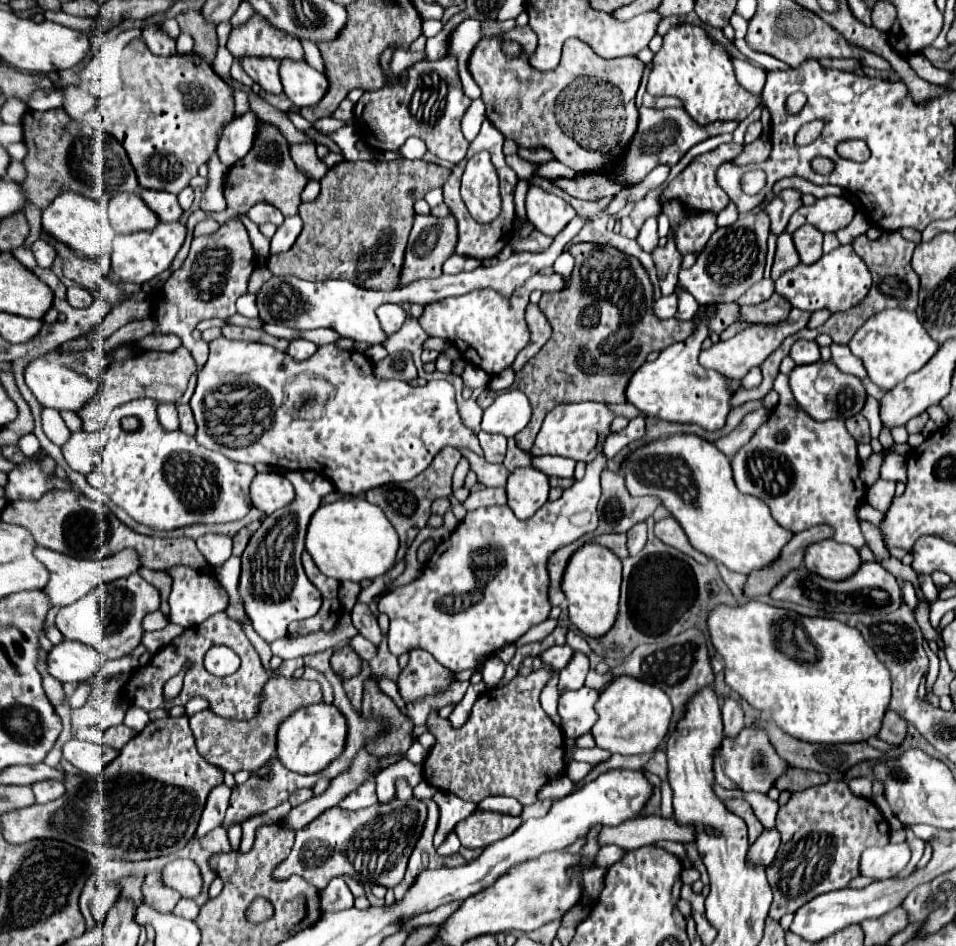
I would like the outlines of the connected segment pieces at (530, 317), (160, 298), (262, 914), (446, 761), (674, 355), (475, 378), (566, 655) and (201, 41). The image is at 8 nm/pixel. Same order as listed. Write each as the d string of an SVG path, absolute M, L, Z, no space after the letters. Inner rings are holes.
M535 304L527 306L527 314L525 316L527 316L529 330L531 330L531 342L529 342L529 346L525 350L529 350L531 354L537 354L545 346L545 342L549 340L551 326L549 326L547 318L539 312L539 306L535 306Z
M227 220L217 232L199 236L193 240L187 260L179 270L171 274L165 286L155 292L153 318L159 324L157 334L177 334L183 346L193 354L199 368L205 366L209 355L206 341L195 341L192 332L205 318L229 318L235 314L235 300L247 292L247 280L255 268L255 254L241 222ZM193 274L205 274L205 278L193 278Z
M257 898L257 902L253 902L249 908L249 918L253 918L253 922L263 922L263 918L269 918L269 914L273 912L269 910L269 902L263 898Z
M541 668L531 672L529 676L515 676L505 688L487 690L481 698L477 698L469 720L457 730L449 724L449 720L441 720L437 712L431 712L427 724L429 732L437 738L437 744L431 748L423 764L423 774L427 782L439 790L453 792L459 798L475 804L479 804L487 796L513 796L523 806L533 804L537 800L539 788L561 776L565 770L563 734L539 704L539 694L549 678L551 670Z
M717 304L701 306L701 316L693 328L693 334L665 348L655 362L645 362L629 380L625 388L625 398L633 406L637 406L643 414L657 416L667 422L681 422L681 424L699 424L705 430L723 428L725 418L729 414L729 400L731 392L727 388L727 378L717 374L715 370L707 370L697 362L701 352L703 338L709 336L709 320L715 316Z
M471 364L465 366L465 372L461 378L463 378L464 386L471 386L471 388L485 387L490 380L489 374L485 374L481 368Z
M567 644L553 646L553 648L549 648L549 650L545 650L541 654L543 664L547 664L551 668L557 668L557 670L563 670L569 664L571 658L573 658L573 648L569 648Z
M187 10L175 18L179 22L181 32L189 34L195 40L195 52L205 58L205 62L213 64L217 52L217 36L211 22L203 18L199 10Z

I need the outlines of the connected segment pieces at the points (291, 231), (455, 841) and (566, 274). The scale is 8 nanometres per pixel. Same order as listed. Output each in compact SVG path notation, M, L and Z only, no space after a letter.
M293 216L293 218L287 218L275 232L275 236L271 238L271 252L285 252L289 250L289 246L297 240L301 232L301 218L299 216Z
M451 832L449 838L445 840L445 844L439 848L439 854L441 854L441 856L451 856L451 854L455 854L455 852L459 850L459 846L461 846L461 844L459 844L459 838L455 836L455 832Z
M565 250L565 252L555 260L555 264L553 264L553 272L559 274L559 276L565 280L565 288L569 286L573 264L575 264L575 260L573 260L573 256L571 256L567 250Z

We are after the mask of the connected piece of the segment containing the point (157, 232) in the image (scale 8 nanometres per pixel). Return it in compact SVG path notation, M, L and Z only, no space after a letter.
M171 222L171 224L159 224L153 230L145 232L135 232L135 234L125 234L117 236L113 240L113 254L111 254L111 270L121 276L125 282L133 284L145 284L163 270L167 270L183 246L187 236L187 226L181 222Z

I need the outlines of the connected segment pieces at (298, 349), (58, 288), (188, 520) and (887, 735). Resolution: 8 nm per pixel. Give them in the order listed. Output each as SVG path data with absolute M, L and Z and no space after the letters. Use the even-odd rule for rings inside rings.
M295 338L289 342L289 348L287 348L287 354L291 358L297 358L297 360L303 360L303 358L309 358L313 356L313 352L317 350L317 346L305 338Z
M35 268L33 272L35 272L35 274L39 274L39 278L41 278L43 282L47 282L47 284L55 290L55 294L61 294L61 292L65 290L65 286L61 284L61 280L59 280L51 270L41 270L41 272L39 272L39 268Z
M141 398L137 402L127 402L125 406L119 406L117 410L111 412L105 426L107 444L101 464L101 470L107 480L103 492L117 506L121 506L133 520L153 530L175 530L191 524L221 524L221 522L241 520L251 510L249 482L257 474L255 468L249 464L233 462L223 454L207 450L205 446L197 444L193 436L187 436L181 430L167 432L159 424L155 410L157 410L157 402L153 402L151 398L149 400ZM125 416L137 416L141 420L141 428L137 432L121 430L121 418Z
M889 710L885 714L885 718L883 718L883 726L881 726L881 730L879 730L877 736L881 740L889 742L889 744L899 746L905 740L905 736L907 736L907 720L901 718L897 712Z

